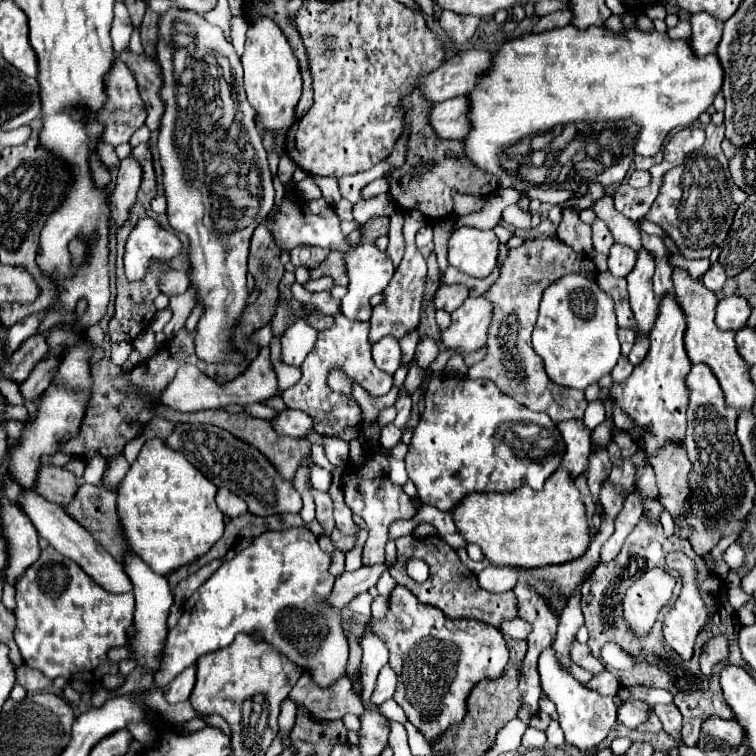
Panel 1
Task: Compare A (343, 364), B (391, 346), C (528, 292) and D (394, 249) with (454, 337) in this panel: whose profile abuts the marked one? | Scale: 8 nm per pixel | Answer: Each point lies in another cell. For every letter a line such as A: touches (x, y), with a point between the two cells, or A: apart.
A: apart
B: apart
C: touches (491, 316)
D: apart

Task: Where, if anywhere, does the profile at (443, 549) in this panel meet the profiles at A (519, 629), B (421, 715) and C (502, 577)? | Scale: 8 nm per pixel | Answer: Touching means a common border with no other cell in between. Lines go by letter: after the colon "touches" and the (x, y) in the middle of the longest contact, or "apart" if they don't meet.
A: touches (505, 619)
B: touches (423, 602)
C: touches (488, 590)

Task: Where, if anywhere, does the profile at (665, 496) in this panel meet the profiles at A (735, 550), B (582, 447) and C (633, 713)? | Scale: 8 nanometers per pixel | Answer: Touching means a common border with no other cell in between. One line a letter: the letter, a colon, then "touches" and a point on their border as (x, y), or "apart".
A: apart
B: apart
C: apart

